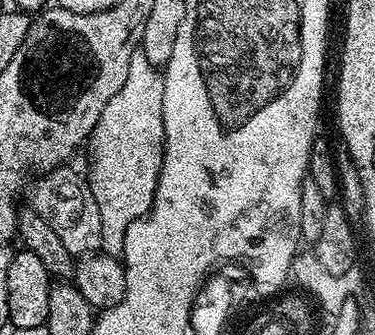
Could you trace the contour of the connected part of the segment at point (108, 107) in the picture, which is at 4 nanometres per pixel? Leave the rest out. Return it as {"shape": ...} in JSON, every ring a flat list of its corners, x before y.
{"shape":[[144,53,132,56,124,88,104,104,100,120,88,139,90,174,88,181,96,204,100,204,102,250,121,255,124,236,133,222,141,222,150,213,164,156,164,80,163,71,153,66]]}

